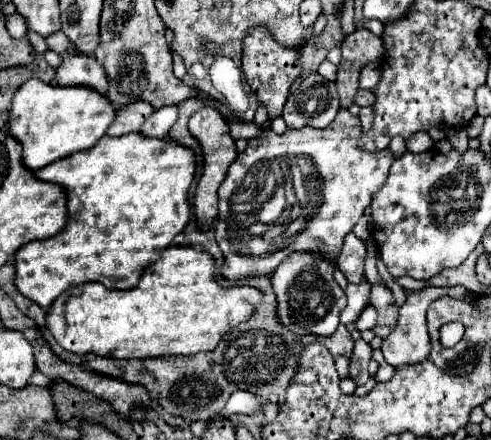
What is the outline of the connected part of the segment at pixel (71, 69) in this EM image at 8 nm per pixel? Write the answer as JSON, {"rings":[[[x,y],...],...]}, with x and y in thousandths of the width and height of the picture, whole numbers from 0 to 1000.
{"rings":[[[138,111],[122,120],[126,143],[114,157],[114,189],[118,193],[175,193],[191,198],[196,207],[220,207],[220,175],[212,152],[204,152],[196,130],[171,125],[159,111]]]}

